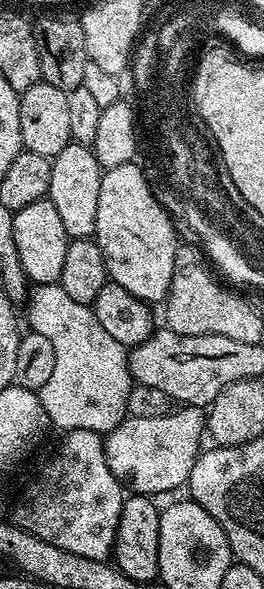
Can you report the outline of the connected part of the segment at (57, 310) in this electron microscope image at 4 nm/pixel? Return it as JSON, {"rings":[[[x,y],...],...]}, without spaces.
{"rings":[[[59,283],[35,286],[27,309],[27,328],[38,335],[46,335],[54,347],[54,375],[50,375],[40,398],[51,424],[57,425],[60,431],[81,429],[101,435],[118,427],[128,413],[128,400],[134,384],[126,346],[118,343],[118,339],[98,323],[92,305],[70,299]]]}

